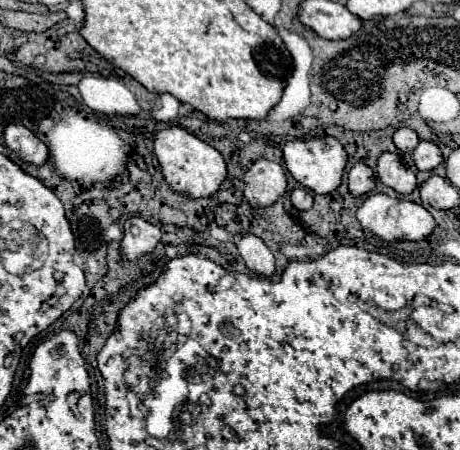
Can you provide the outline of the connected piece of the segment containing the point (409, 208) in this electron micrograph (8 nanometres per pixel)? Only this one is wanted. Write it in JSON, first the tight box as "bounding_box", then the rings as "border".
{"bounding_box":[357,194,435,242],"border":[[[387,194],[367,196],[367,200],[357,210],[357,220],[361,222],[363,228],[371,230],[373,234],[377,234],[379,238],[383,238],[387,242],[393,242],[393,240],[423,240],[435,228],[433,216],[421,204],[415,204],[415,202],[409,202],[409,200],[397,200],[397,198],[391,198]]]}

